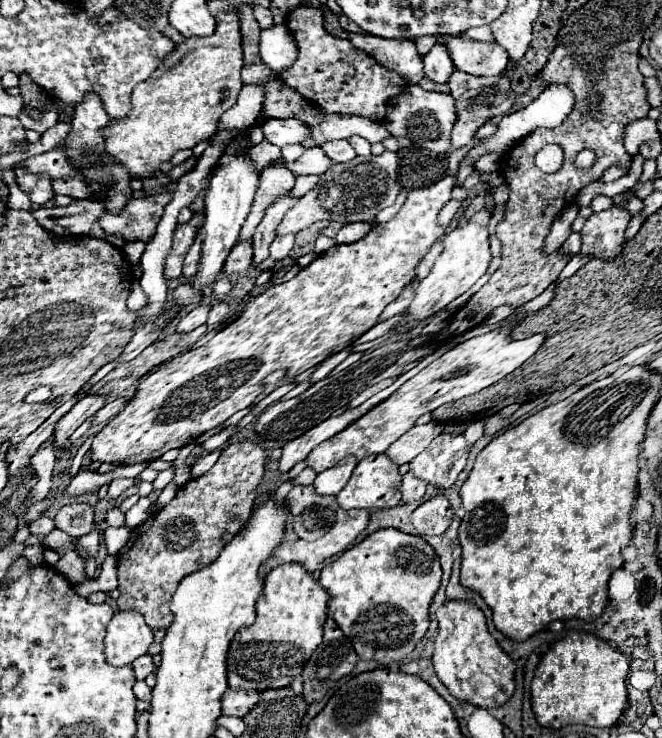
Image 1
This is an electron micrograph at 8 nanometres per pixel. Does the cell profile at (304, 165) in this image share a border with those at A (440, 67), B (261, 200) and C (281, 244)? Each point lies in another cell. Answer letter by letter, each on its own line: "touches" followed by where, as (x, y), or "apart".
A: apart
B: touches (286, 168)
C: apart

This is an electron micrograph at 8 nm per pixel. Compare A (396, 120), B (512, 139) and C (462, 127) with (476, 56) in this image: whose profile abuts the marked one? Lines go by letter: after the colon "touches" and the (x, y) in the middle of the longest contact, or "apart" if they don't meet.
A: apart
B: apart
C: touches (480, 75)

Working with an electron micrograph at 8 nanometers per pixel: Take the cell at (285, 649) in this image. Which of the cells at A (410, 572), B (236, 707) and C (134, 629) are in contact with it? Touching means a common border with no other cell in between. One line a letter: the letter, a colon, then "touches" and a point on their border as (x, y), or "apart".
A: touches (328, 595)
B: touches (245, 688)
C: apart

